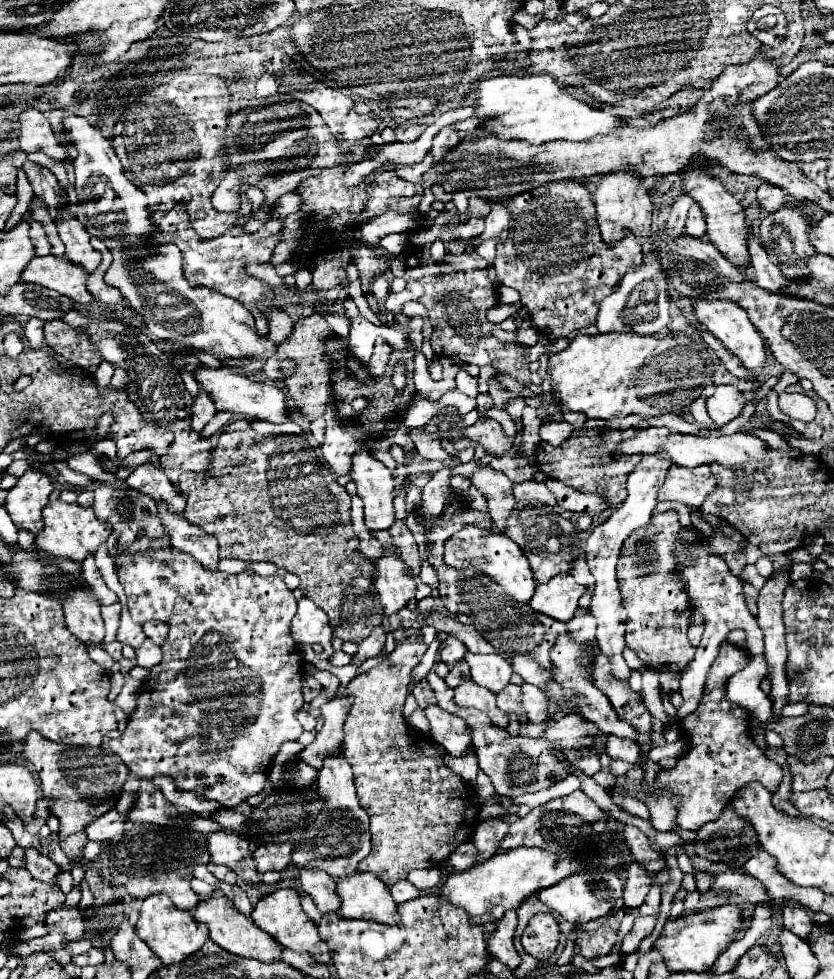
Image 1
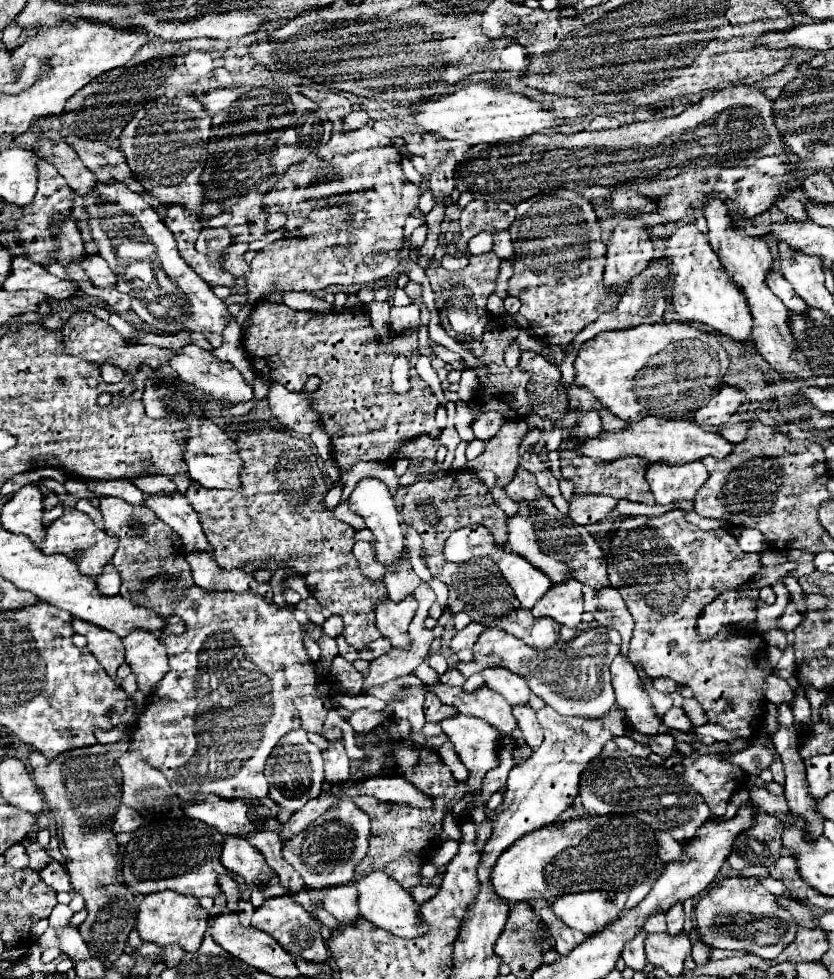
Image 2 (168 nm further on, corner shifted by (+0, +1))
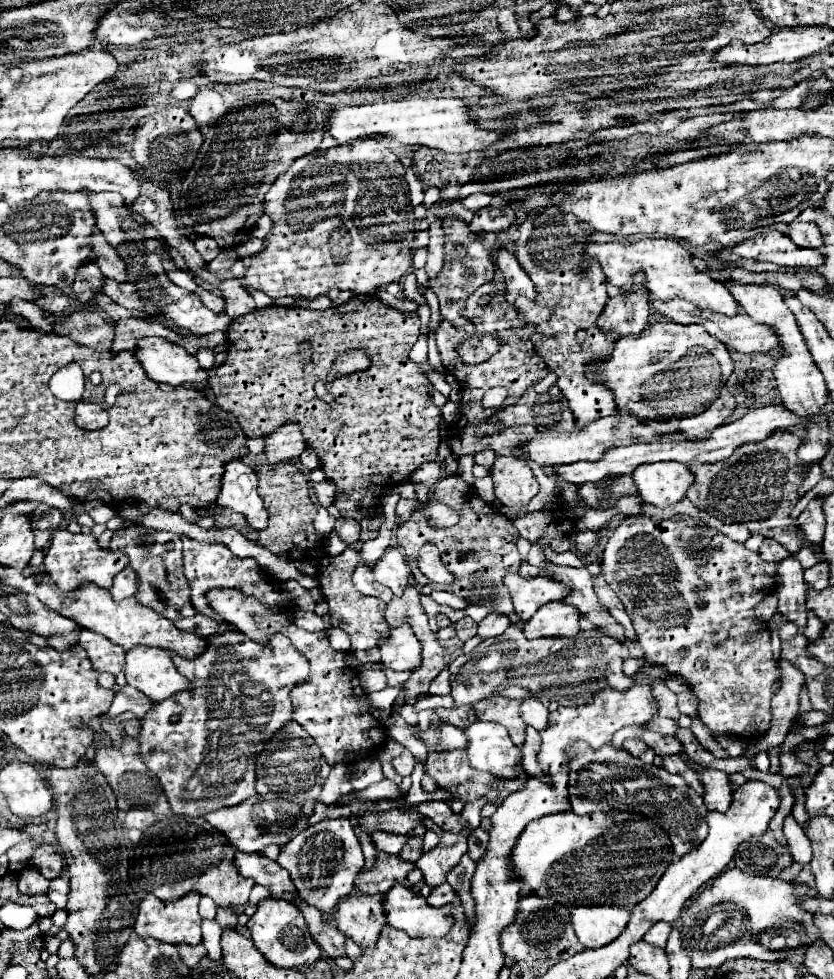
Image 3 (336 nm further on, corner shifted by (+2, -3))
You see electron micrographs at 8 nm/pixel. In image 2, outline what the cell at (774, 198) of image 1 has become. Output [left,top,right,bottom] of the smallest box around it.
[775,197,809,221]

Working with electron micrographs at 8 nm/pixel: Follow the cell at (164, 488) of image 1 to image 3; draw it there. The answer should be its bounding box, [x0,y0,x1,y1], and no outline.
[183,535,287,621]

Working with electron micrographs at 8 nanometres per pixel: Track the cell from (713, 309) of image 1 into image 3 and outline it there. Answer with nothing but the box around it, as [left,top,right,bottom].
[585,239,737,317]

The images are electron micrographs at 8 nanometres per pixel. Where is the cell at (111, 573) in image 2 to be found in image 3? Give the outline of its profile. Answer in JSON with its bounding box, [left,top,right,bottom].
[109,567,137,601]

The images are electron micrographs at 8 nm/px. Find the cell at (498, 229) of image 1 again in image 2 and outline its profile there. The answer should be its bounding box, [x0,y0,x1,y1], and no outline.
[493,231,515,261]

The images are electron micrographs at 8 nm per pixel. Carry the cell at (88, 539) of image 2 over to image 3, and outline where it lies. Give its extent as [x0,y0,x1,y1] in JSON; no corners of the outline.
[45,529,127,591]

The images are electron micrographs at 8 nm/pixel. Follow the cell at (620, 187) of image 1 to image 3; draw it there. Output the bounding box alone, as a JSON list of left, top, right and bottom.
[597,287,649,335]

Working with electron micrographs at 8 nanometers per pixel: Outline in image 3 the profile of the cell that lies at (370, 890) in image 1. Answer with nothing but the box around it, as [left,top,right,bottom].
[383,883,453,937]

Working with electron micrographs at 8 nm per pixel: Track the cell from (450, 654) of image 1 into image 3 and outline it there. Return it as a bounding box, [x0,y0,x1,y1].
[479,613,509,639]

